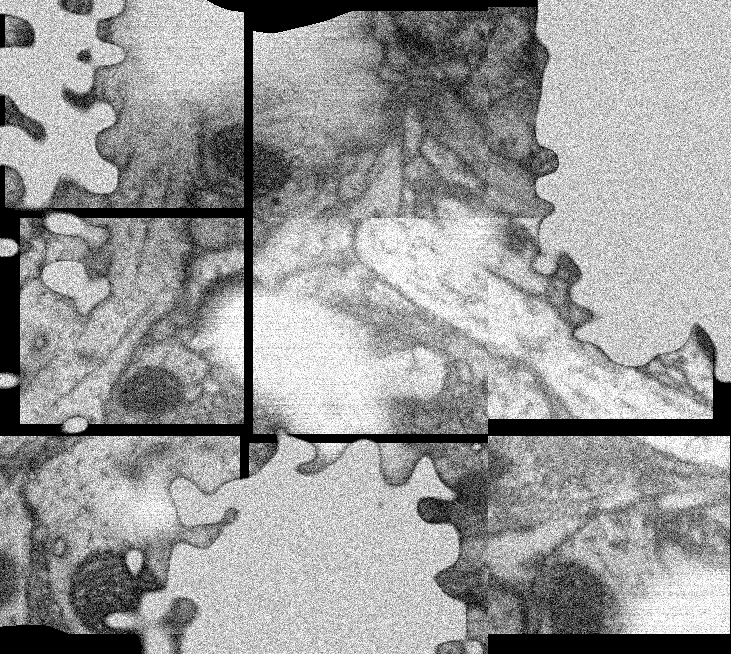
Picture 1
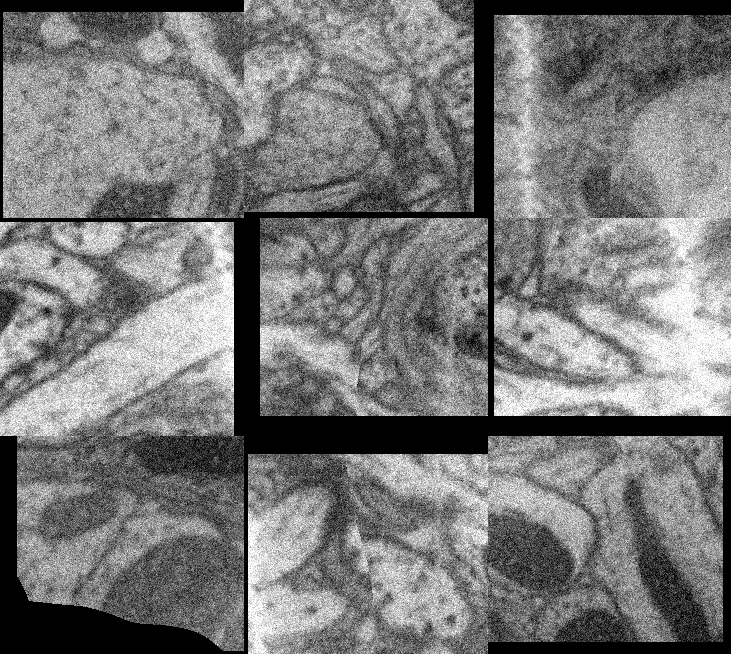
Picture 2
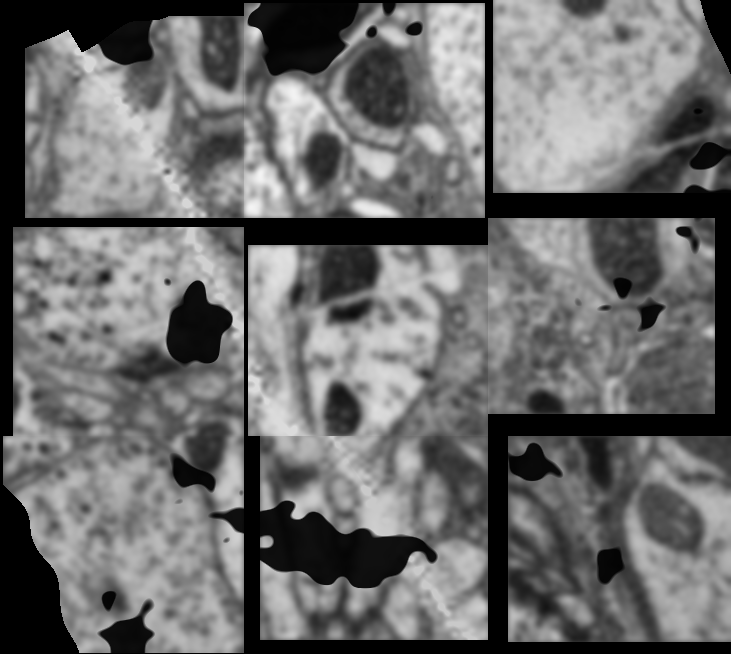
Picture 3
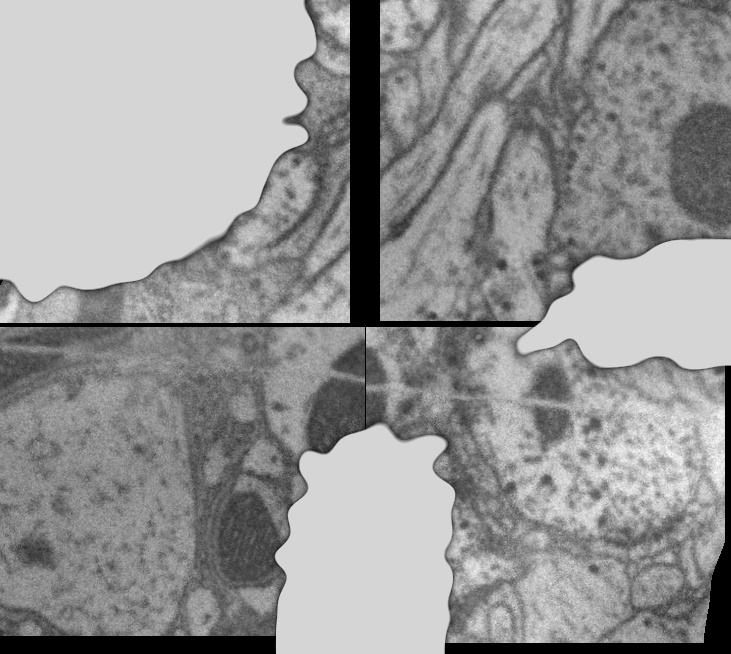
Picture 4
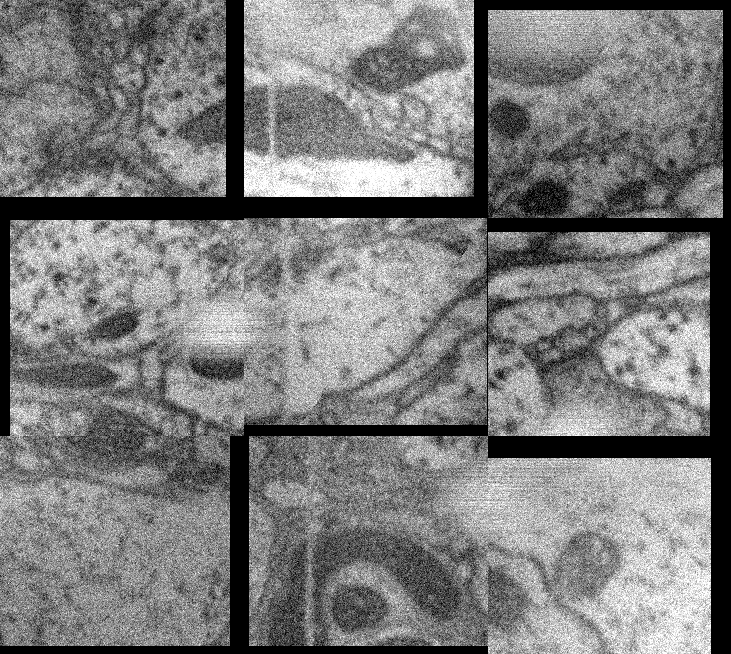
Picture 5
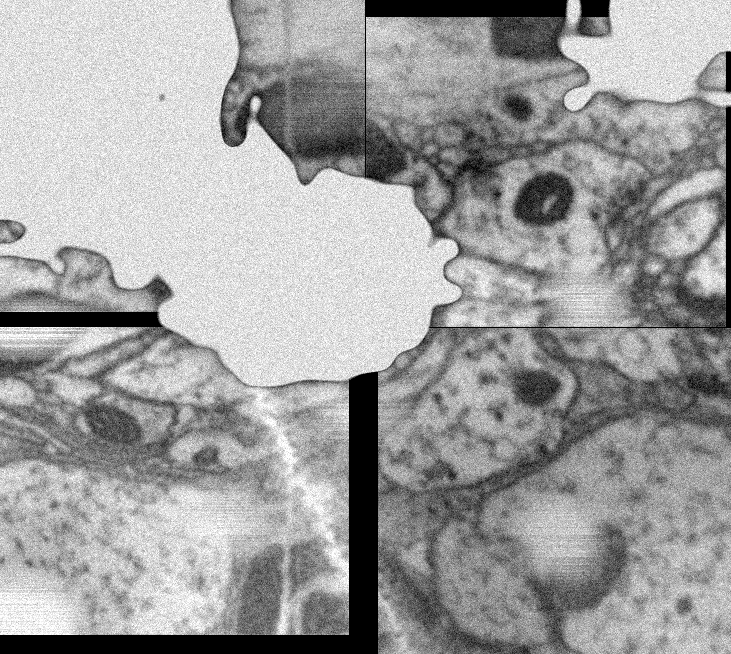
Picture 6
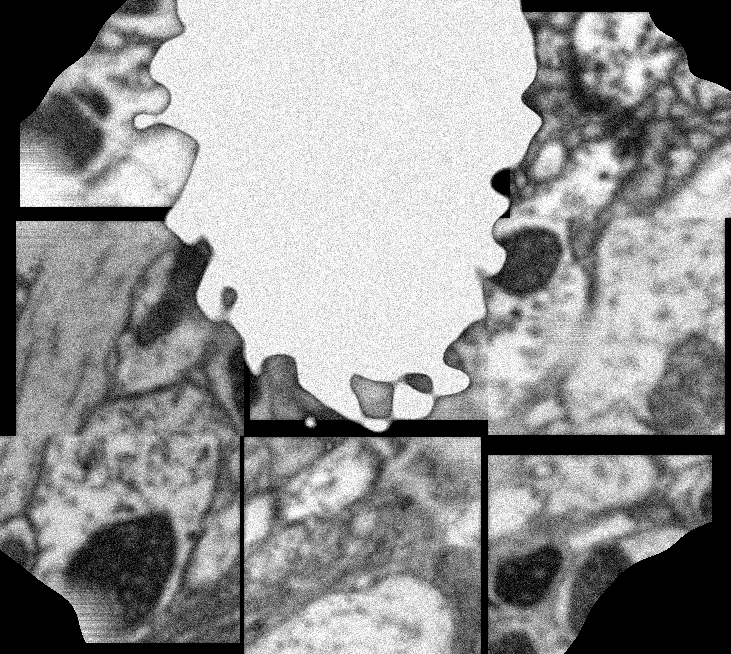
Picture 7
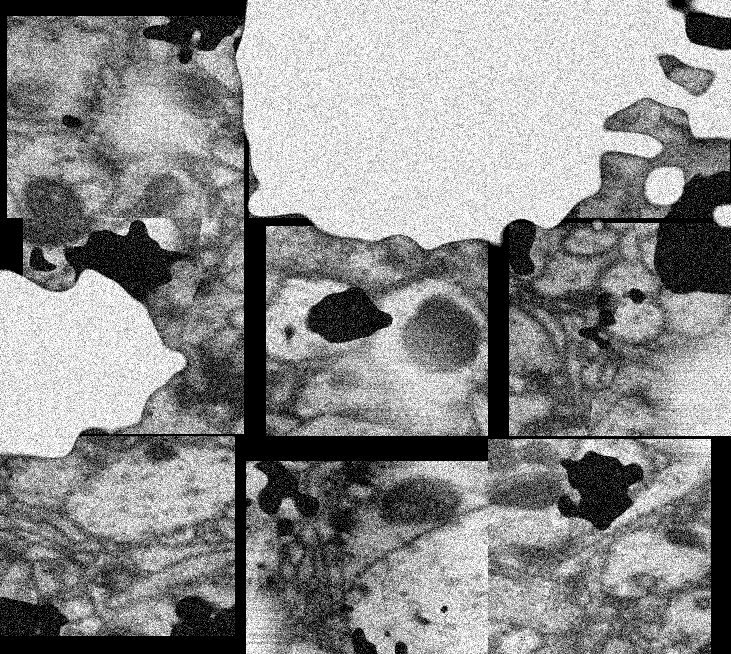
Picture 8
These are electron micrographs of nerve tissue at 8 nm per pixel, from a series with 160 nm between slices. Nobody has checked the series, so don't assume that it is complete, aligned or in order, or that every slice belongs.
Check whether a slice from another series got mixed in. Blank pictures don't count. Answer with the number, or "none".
8

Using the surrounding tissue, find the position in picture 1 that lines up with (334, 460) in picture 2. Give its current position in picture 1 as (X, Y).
(411, 225)

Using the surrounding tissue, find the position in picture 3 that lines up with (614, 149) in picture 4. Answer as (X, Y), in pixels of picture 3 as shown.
(211, 566)

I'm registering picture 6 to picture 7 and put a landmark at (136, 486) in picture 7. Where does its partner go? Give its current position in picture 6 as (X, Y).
(92, 288)

